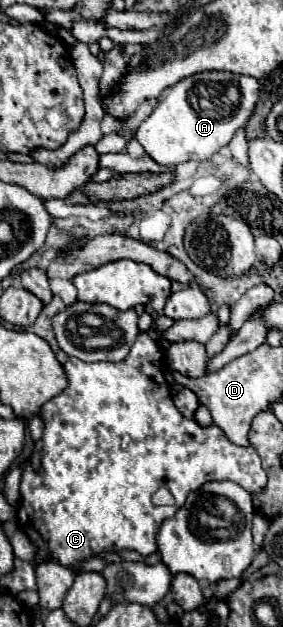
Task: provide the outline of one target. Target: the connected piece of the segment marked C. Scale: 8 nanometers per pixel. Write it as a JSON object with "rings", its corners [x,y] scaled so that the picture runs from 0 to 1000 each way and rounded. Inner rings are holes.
{"rings":[[[498,530],[456,561],[456,568],[413,581],[392,581],[392,577],[293,577],[293,574],[272,574],[272,571],[244,571],[230,581],[223,581],[230,593],[237,593],[237,606],[244,606],[244,616],[194,635],[180,635],[166,644],[145,648],[138,654],[138,667],[152,670],[159,683],[152,683],[152,734],[145,734],[145,750],[138,753],[117,753],[117,746],[95,740],[88,743],[88,753],[81,753],[81,766],[74,766],[74,778],[67,778],[67,788],[74,788],[74,804],[67,804],[67,839],[74,845],[102,855],[102,861],[138,874],[138,884],[131,884],[131,893],[117,900],[145,900],[159,893],[180,893],[187,896],[208,896],[251,909],[265,909],[272,900],[286,900],[293,893],[314,893],[329,890],[336,884],[357,884],[357,880],[413,880],[413,877],[477,877],[491,880],[498,887],[527,887],[527,884],[548,884],[555,880],[555,848],[562,848],[562,839],[576,836],[583,826],[604,826],[618,823],[618,817],[654,804],[654,794],[668,785],[710,778],[724,769],[781,769],[781,766],[816,766],[830,772],[852,772],[873,785],[901,788],[901,785],[922,785],[943,772],[943,756],[936,750],[922,746],[922,730],[908,724],[908,718],[894,711],[830,711],[823,705],[809,705],[809,699],[781,689],[781,683],[767,683],[767,676],[739,676],[739,679],[703,679],[682,667],[654,667],[611,644],[611,635],[604,635],[604,622],[590,616],[590,606],[583,606],[583,593],[590,593],[590,574],[583,574],[583,565],[569,561],[562,555],[562,545],[541,542],[519,530]],[[562,778],[590,778],[611,791],[618,791],[618,804],[604,810],[548,810],[541,807],[541,788],[562,781]]]}

